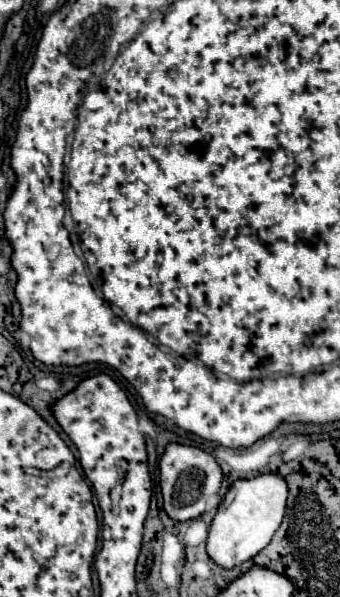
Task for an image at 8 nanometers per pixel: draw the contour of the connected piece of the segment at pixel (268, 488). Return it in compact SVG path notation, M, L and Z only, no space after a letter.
M258 475L254 479L236 481L224 495L218 513L210 525L210 535L206 541L208 557L222 569L232 569L250 561L260 553L280 527L286 511L288 487L286 481L278 475Z

